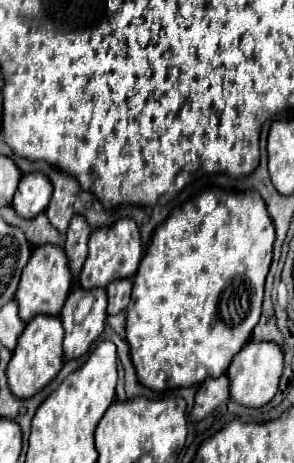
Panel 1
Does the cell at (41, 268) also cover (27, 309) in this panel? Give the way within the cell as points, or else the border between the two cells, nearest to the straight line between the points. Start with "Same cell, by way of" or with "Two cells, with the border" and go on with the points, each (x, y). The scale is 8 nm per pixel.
Same cell, by way of (41, 287), (28, 294)

